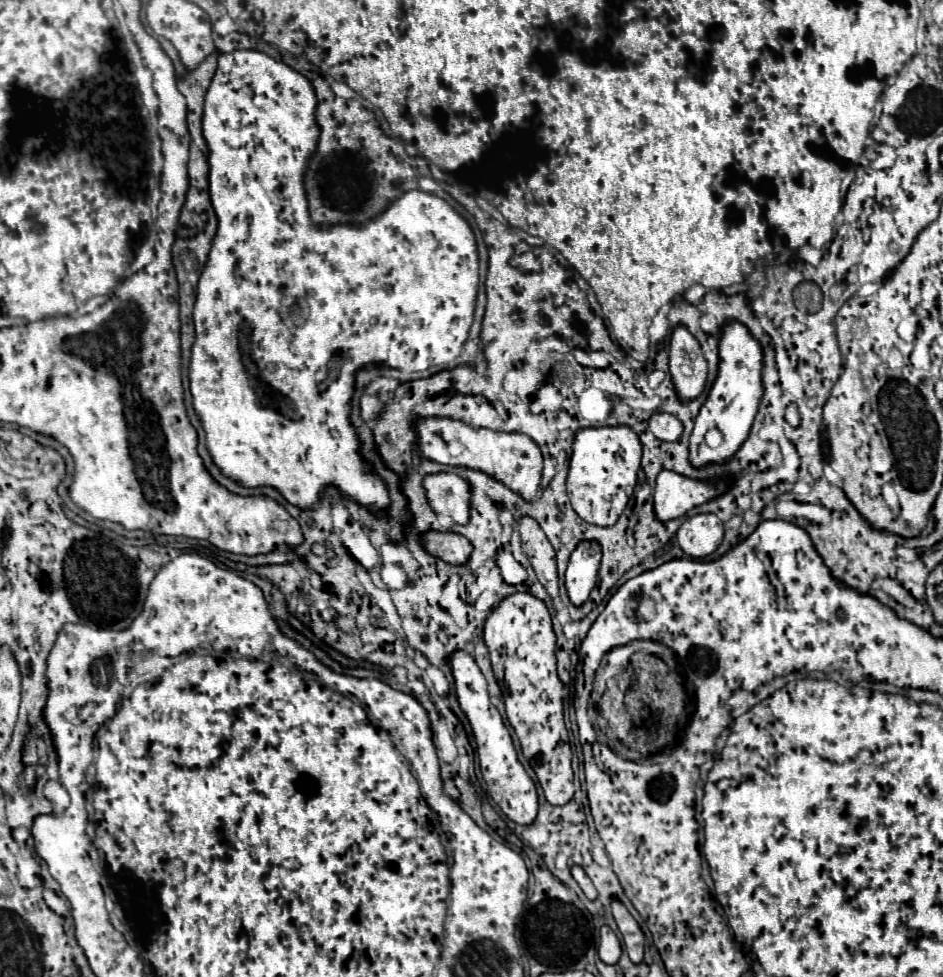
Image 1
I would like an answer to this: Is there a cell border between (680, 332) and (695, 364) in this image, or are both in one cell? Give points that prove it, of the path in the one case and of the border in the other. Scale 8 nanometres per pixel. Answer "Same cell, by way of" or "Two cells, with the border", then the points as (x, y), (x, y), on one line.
Same cell, by way of (699, 357)

